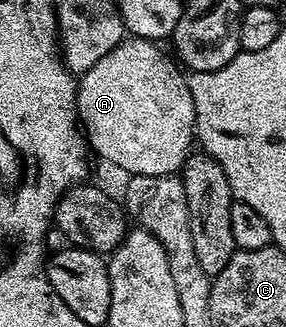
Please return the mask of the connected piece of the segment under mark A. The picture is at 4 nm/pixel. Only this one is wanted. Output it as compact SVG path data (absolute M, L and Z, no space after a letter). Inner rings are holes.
M144 38L124 39L78 81L78 119L90 149L129 176L178 173L195 142L194 98L188 79L161 48Z

